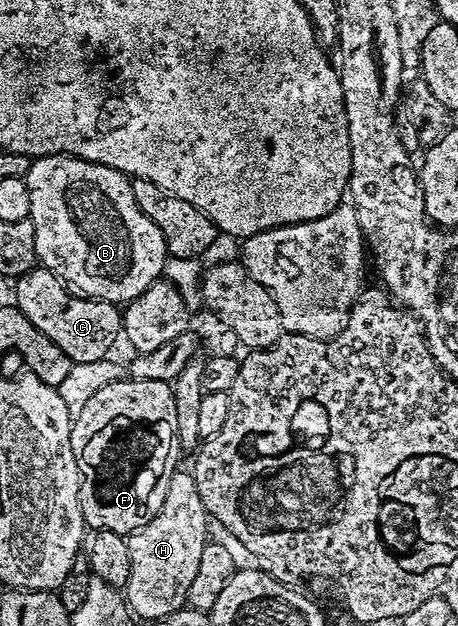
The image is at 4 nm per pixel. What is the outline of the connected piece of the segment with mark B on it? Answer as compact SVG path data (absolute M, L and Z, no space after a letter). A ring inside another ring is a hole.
M47 154L29 161L26 181L30 192L28 217L34 224L34 248L39 265L73 291L99 298L101 302L127 304L163 275L164 261L169 257L166 240L158 224L138 208L129 175L70 154Z

